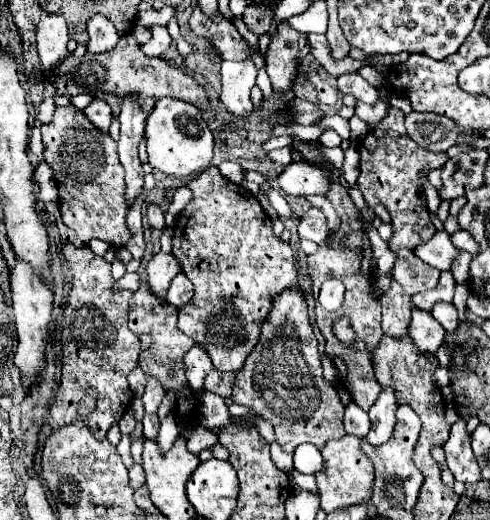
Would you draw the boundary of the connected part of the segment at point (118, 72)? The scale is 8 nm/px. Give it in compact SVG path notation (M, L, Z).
M123 35L117 43L115 49L107 51L107 53L85 53L81 59L77 59L75 55L67 55L67 59L63 59L63 63L59 63L59 67L55 67L55 75L43 75L45 83L51 83L55 87L55 95L59 93L67 93L69 97L77 95L77 93L85 93L85 91L113 91L117 95L125 95L125 93L137 93L139 95L139 105L145 111L151 111L155 101L159 97L175 97L175 99L183 99L189 101L193 105L197 105L199 109L209 109L209 101L205 95L205 89L201 85L195 83L195 79L179 69L169 67L161 57L147 57L133 35Z

